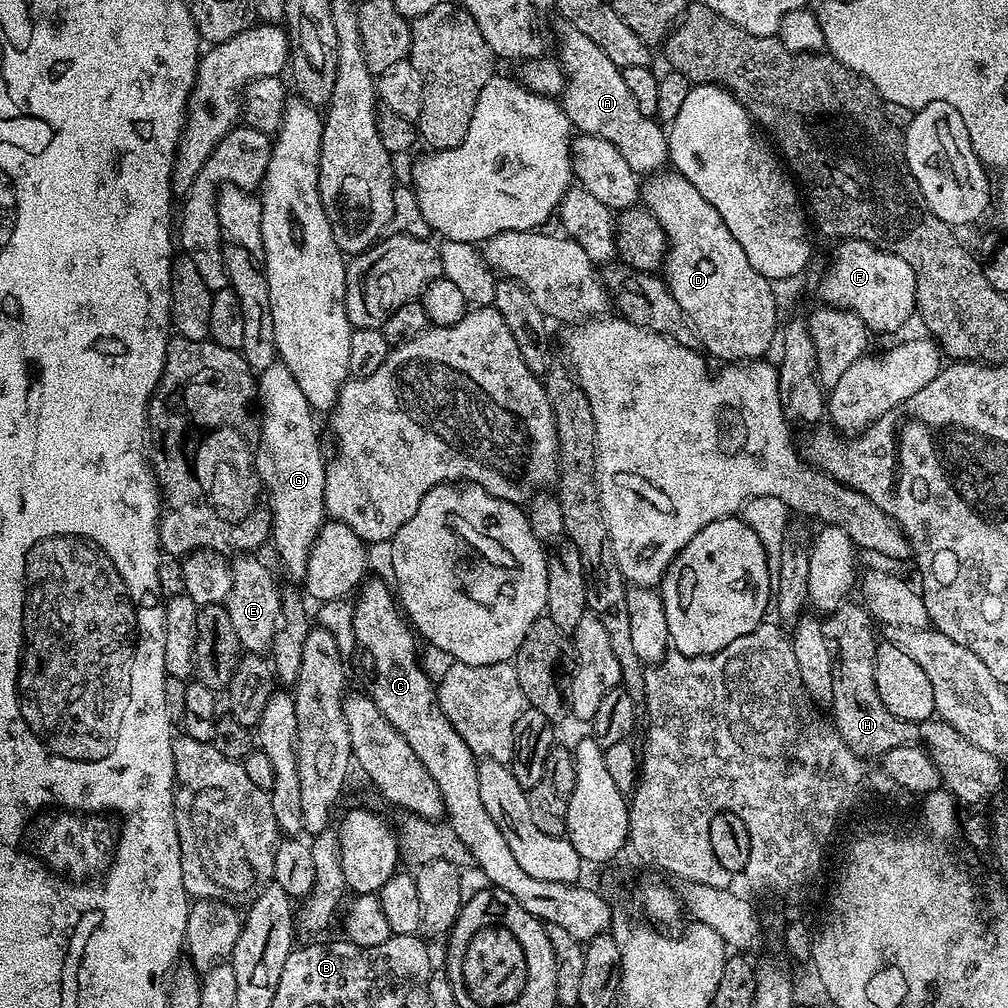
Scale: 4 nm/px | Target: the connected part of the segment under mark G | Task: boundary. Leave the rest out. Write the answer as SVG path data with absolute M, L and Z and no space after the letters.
M279 362L259 373L258 408L264 411L260 424L258 420L258 432L260 428L268 460L272 463L270 540L273 545L276 543L285 574L300 582L307 574L312 545L326 523L326 455L320 449L320 436L316 433L317 417L310 402L306 402L306 394L302 394L298 382L294 382L294 374Z

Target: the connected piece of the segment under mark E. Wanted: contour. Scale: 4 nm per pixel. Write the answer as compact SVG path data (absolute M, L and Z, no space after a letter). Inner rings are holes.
M240 554L231 563L233 586L225 601L225 608L230 614L230 622L237 631L240 647L248 654L264 654L269 651L276 633L277 622L281 612L281 585L278 586L273 572L258 558L256 554Z

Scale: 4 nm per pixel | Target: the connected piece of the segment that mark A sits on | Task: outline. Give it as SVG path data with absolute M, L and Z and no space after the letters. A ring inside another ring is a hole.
M561 23L559 27L558 59L566 77L562 107L570 118L573 129L585 136L606 138L606 142L610 142L638 174L655 174L661 171L669 163L668 138L665 129L653 117L642 114L642 110L638 110L638 102L634 102L634 97L626 87L622 69L614 62L610 62L610 58L606 58L606 50L602 50L602 46L594 46L594 42L590 42L590 38L586 38L586 34L582 34L582 30L574 26Z

